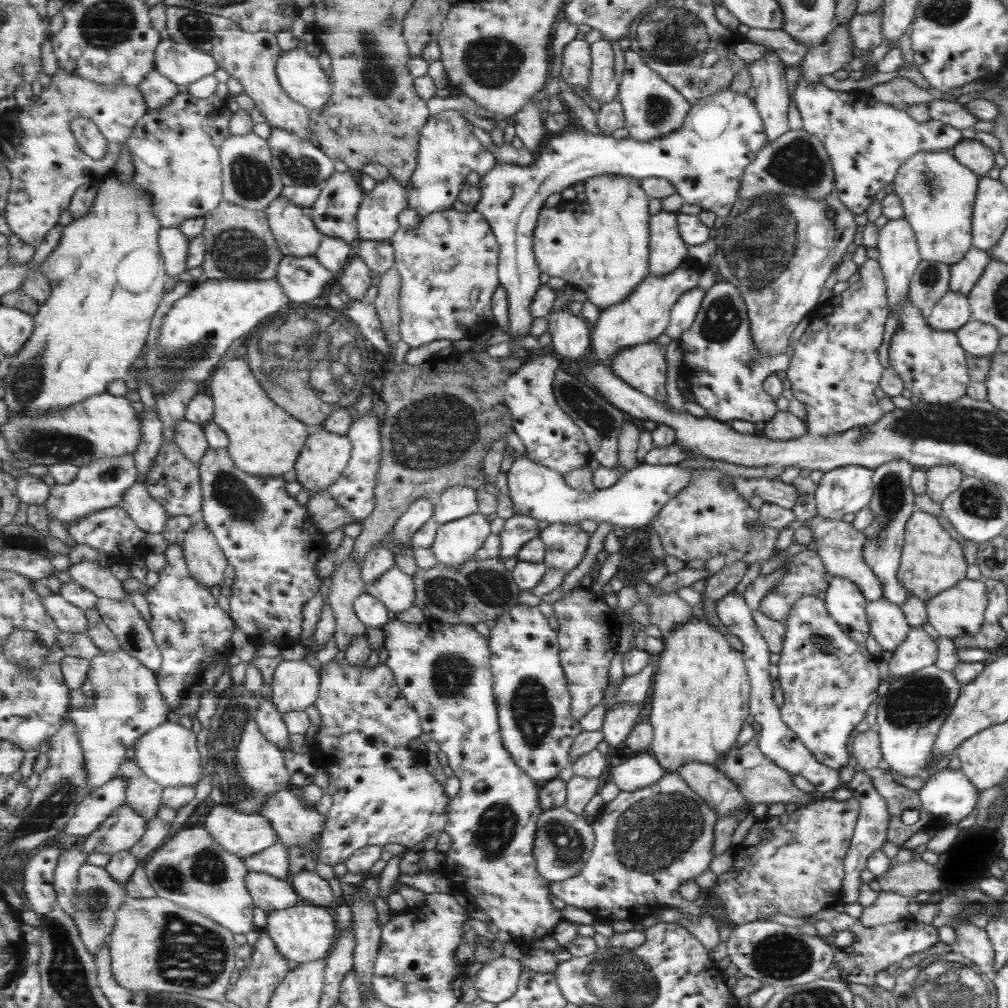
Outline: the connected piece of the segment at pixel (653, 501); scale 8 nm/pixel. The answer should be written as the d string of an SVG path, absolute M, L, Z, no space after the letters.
M526 454L517 457L513 468L507 473L509 494L514 499L516 514L534 516L549 524L580 523L584 519L599 523L610 522L616 526L638 530L660 515L662 509L678 493L690 487L692 472L696 467L683 465L652 465L642 463L639 468L629 471L610 488L598 489L594 494L580 492L566 483L564 475L556 470L531 460Z

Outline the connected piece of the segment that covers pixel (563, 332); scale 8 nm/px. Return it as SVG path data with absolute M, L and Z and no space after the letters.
M562 306L548 318L548 332L553 337L553 348L560 358L579 362L593 350L590 326L582 315L574 315L569 306Z

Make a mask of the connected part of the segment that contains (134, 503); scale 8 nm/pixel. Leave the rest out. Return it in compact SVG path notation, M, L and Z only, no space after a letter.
M138 483L132 490L128 490L121 506L134 517L140 528L148 532L156 532L156 534L164 532L173 517L142 483Z

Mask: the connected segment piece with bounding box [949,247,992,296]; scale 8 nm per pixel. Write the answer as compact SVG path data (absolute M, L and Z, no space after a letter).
M970 247L960 262L950 265L949 291L960 292L967 296L974 288L974 284L980 280L984 268L990 264L990 260L992 257L988 251Z

